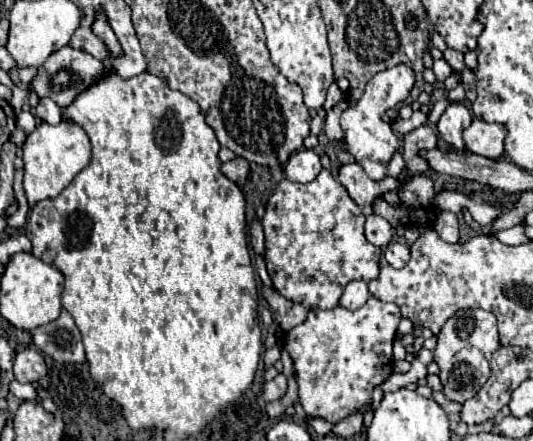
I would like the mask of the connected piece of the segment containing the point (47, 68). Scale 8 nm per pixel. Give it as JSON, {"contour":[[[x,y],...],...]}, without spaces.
{"contour":[[[64,46],[60,50],[56,50],[40,68],[36,78],[32,80],[30,88],[40,96],[40,98],[52,98],[58,106],[66,108],[76,100],[76,94],[82,94],[84,90],[88,90],[88,86],[92,86],[92,82],[98,82],[104,74],[108,74],[108,68],[92,58],[92,54],[84,52],[84,50],[76,50],[72,46]]]}

